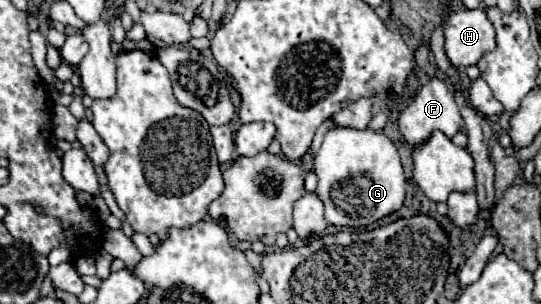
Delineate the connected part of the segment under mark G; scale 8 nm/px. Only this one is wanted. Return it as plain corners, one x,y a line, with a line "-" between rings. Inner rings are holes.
332,128
314,158
314,172
318,176
316,196
324,204
324,216
332,226
348,226
362,230
380,218
396,212
404,204
406,178
400,156
392,140
370,128

